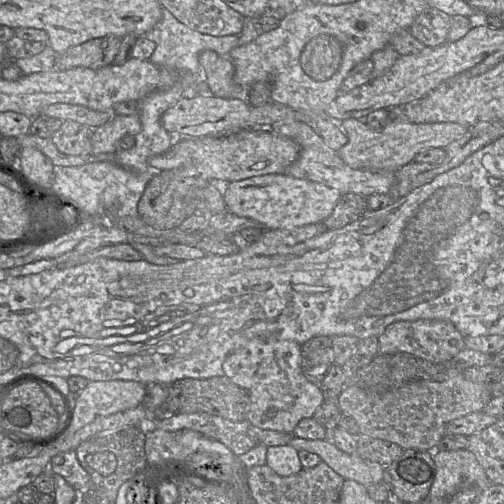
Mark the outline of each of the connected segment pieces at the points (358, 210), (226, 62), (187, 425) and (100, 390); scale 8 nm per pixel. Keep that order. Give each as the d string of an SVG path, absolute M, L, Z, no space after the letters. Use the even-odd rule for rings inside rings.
M347 193L342 195L332 214L323 221L325 231L342 228L357 221L367 211L367 197Z
M204 50L199 55L199 63L208 94L225 99L246 99L246 92L234 82L234 66L229 58L213 50Z
M180 413L156 421L166 431L193 430L216 440L241 456L259 444L260 430L248 420L233 422L207 413Z
M132 380L89 381L79 393L68 429L74 433L97 417L104 417L142 404L146 385Z

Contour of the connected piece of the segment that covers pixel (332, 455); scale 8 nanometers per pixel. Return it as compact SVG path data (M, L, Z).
M293 436L288 444L297 451L306 450L318 455L345 480L354 480L367 487L384 479L384 466L363 459L358 454L347 454L339 450L330 438L307 440Z

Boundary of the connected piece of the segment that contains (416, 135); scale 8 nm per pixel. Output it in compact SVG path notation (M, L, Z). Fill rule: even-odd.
M350 118L340 123L348 137L347 143L337 151L346 165L353 169L396 172L414 161L416 155L430 148L446 148L461 138L468 128L453 122L412 123L393 118L382 130L370 128L365 120Z

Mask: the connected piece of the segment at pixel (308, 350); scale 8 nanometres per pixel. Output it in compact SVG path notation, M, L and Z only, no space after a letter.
M316 336L301 346L301 369L311 383L320 386L332 364L333 337Z

